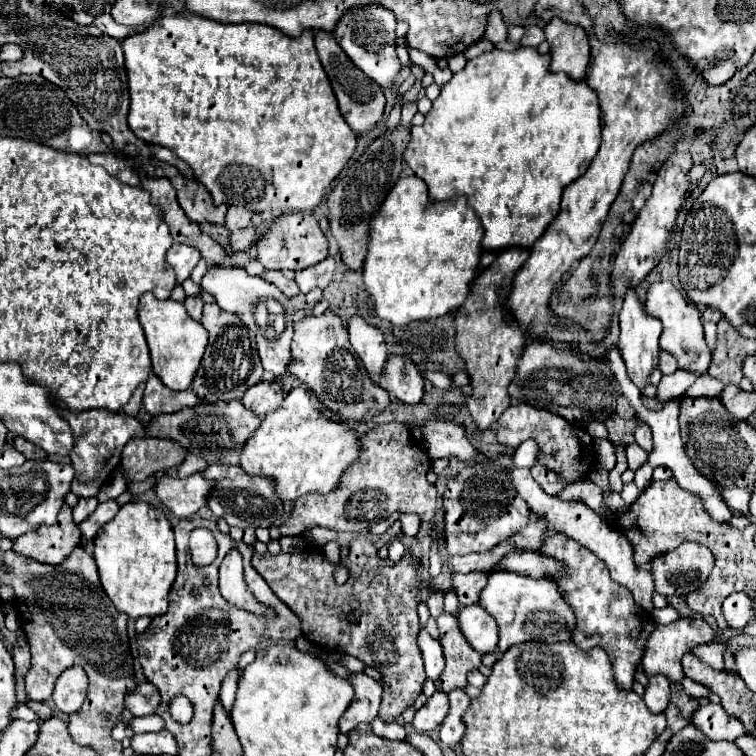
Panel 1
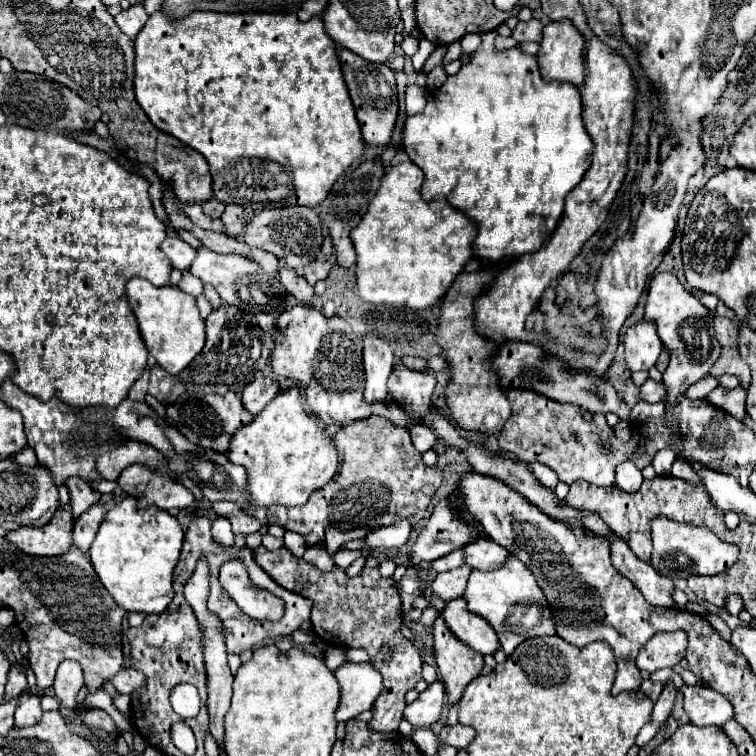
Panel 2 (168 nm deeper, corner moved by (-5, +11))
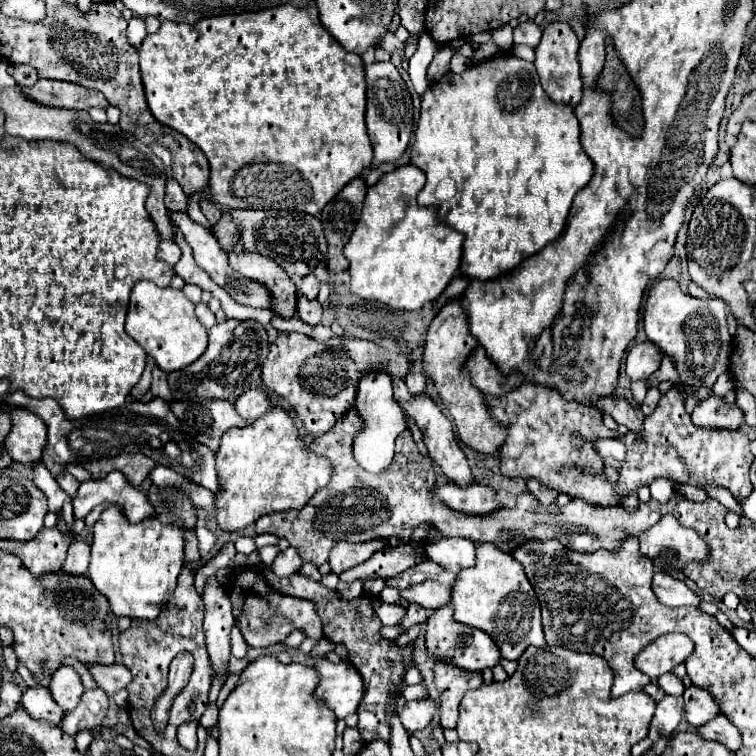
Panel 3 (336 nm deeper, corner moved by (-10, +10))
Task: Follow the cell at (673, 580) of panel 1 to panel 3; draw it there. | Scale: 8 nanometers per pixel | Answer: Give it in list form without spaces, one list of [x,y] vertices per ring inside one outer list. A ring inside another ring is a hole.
[[[664,515],[654,527],[640,533],[640,553],[654,559],[660,571],[682,571],[688,561],[702,561],[708,557],[708,547],[702,537],[682,527],[676,517]]]

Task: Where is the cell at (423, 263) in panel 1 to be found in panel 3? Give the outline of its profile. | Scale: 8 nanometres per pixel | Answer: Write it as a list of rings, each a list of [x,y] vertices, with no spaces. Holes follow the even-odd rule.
[[[404,165],[390,173],[384,173],[376,185],[368,189],[364,199],[362,215],[352,231],[350,241],[344,245],[344,255],[348,259],[350,291],[362,299],[380,301],[391,309],[413,311],[438,299],[460,267],[462,241],[464,235],[450,229],[446,223],[438,221],[436,209],[420,207],[416,203],[418,191],[424,187],[426,175],[416,165]]]

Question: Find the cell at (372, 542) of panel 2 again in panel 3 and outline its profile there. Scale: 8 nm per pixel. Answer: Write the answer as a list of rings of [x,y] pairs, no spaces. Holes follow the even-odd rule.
[[[376,539],[376,541],[366,541],[366,543],[348,543],[348,541],[340,541],[328,557],[330,569],[332,573],[342,573],[354,565],[360,565],[362,561],[366,561],[368,557],[372,557],[376,551],[384,549],[386,541],[384,539]]]

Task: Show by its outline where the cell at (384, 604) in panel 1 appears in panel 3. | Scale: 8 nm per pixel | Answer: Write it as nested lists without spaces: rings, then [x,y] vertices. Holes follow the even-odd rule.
[[[266,567],[264,573],[264,579],[266,583],[282,593],[282,595],[292,595],[292,597],[302,597],[302,599],[310,599],[316,603],[316,613],[322,621],[322,629],[324,629],[324,635],[334,641],[334,643],[342,643],[348,651],[348,661],[356,667],[356,671],[360,673],[362,681],[364,681],[364,699],[360,701],[358,705],[358,731],[360,731],[360,737],[364,743],[368,741],[374,741],[374,739],[384,739],[388,741],[390,739],[390,723],[388,723],[388,715],[390,711],[394,709],[396,705],[396,699],[394,699],[394,689],[400,685],[404,673],[406,673],[406,667],[404,667],[404,661],[402,661],[402,651],[388,639],[384,639],[380,635],[380,619],[376,617],[376,613],[372,611],[372,597],[358,597],[358,599],[352,599],[352,601],[346,601],[342,599],[336,591],[330,591],[326,589],[322,583],[318,581],[312,581],[300,573],[294,573],[290,577],[276,577],[270,567]]]

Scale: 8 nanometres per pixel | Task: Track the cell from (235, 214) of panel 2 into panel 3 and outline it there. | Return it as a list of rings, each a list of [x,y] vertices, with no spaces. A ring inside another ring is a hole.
[[[222,213],[220,221],[212,227],[212,233],[216,235],[216,239],[218,239],[218,243],[222,245],[224,251],[232,251],[234,245],[238,243],[238,239],[240,239],[238,227],[236,227],[236,223],[232,221],[232,217],[228,213]]]

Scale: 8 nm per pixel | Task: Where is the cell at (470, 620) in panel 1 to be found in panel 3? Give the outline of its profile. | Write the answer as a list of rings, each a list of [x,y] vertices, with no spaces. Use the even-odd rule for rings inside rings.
[[[444,605],[430,613],[426,621],[424,639],[426,639],[426,651],[434,661],[444,661],[464,671],[482,671],[486,667],[492,669],[500,661],[500,649],[496,647],[496,643],[484,631],[454,621],[450,605]]]

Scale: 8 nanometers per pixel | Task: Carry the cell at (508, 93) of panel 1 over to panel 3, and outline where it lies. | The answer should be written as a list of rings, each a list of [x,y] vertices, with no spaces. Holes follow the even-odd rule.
[[[512,53],[494,55],[492,59],[480,61],[472,67],[464,69],[458,75],[446,73],[442,79],[432,83],[424,91],[422,107],[420,107],[420,121],[418,121],[418,129],[416,129],[416,137],[414,137],[414,145],[412,145],[412,163],[426,173],[426,185],[418,193],[418,203],[422,207],[436,207],[438,221],[446,223],[448,227],[460,231],[466,237],[460,273],[468,279],[478,279],[478,281],[492,281],[504,273],[512,273],[512,269],[516,269],[516,265],[520,265],[524,259],[538,253],[548,243],[556,241],[566,225],[566,217],[568,217],[574,195],[582,187],[586,187],[594,175],[594,163],[590,161],[590,157],[586,157],[586,153],[582,151],[582,145],[580,145],[580,127],[578,127],[578,119],[574,115],[574,107],[556,105],[554,101],[550,101],[550,97],[544,93],[544,89],[540,85],[534,63],[522,61],[522,59],[514,57]],[[436,195],[444,195],[444,201],[438,200]]]

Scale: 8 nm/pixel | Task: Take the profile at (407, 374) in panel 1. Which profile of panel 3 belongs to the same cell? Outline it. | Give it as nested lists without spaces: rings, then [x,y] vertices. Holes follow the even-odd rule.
[[[392,377],[392,387],[394,387],[394,399],[396,403],[416,421],[416,425],[420,427],[422,435],[424,435],[424,443],[428,447],[428,455],[432,461],[436,461],[442,469],[442,473],[450,479],[450,483],[458,485],[458,487],[466,487],[466,485],[472,485],[474,483],[474,477],[472,477],[472,471],[468,467],[468,461],[462,453],[462,449],[458,447],[458,441],[456,441],[456,435],[454,435],[454,429],[452,429],[452,423],[450,419],[440,411],[440,407],[430,399],[426,397],[424,393],[420,395],[410,395],[408,389],[406,389],[406,383],[404,379],[398,379],[398,377]]]

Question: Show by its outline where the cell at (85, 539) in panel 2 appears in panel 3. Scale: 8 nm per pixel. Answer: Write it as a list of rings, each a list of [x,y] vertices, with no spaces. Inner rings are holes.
[[[76,537],[76,543],[70,545],[68,557],[66,557],[60,571],[72,573],[72,575],[84,575],[88,569],[88,561],[90,561],[90,541]]]

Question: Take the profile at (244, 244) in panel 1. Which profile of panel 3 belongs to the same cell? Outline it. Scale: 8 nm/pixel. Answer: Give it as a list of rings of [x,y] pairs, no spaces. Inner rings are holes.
[[[172,179],[166,181],[166,199],[164,199],[164,203],[166,203],[168,209],[186,211],[186,195],[180,189],[180,185],[176,181],[172,181]]]

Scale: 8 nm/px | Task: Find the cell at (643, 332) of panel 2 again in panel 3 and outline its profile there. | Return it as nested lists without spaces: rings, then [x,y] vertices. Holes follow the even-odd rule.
[[[650,341],[638,343],[630,349],[626,357],[626,375],[632,381],[638,381],[638,379],[646,381],[660,367],[660,361],[662,361],[662,353],[654,343]]]

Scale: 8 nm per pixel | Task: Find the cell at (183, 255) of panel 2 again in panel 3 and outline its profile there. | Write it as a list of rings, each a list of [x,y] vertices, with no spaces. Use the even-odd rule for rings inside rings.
[[[162,241],[158,245],[158,259],[160,261],[166,261],[168,265],[176,265],[180,261],[180,247],[174,243],[174,241]]]

